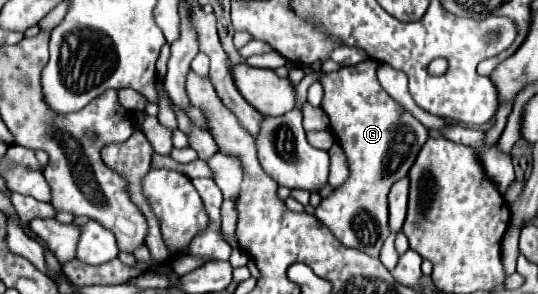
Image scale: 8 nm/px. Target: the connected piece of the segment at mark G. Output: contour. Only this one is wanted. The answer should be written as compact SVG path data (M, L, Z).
M363 61L327 73L320 80L324 90L321 107L329 115L331 129L347 155L351 175L315 209L315 217L323 221L345 247L359 249L371 257L379 257L389 235L387 193L395 181L409 173L429 137L427 129L383 91L375 75L377 65L379 63Z

